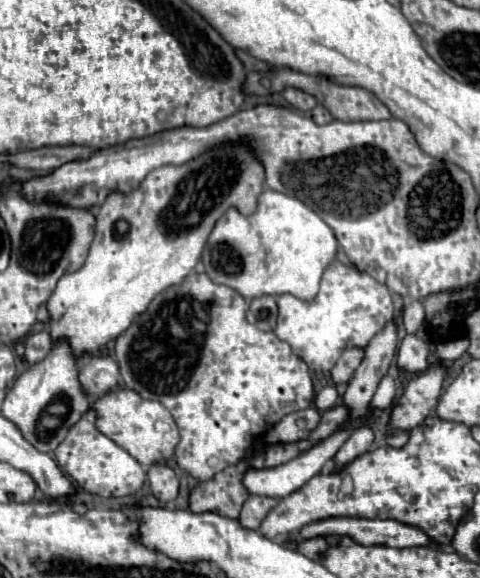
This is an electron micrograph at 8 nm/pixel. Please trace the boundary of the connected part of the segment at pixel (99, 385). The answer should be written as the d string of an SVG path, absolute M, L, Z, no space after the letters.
M100 354L92 356L80 370L80 382L90 398L98 398L112 390L120 380L120 368L114 356Z

